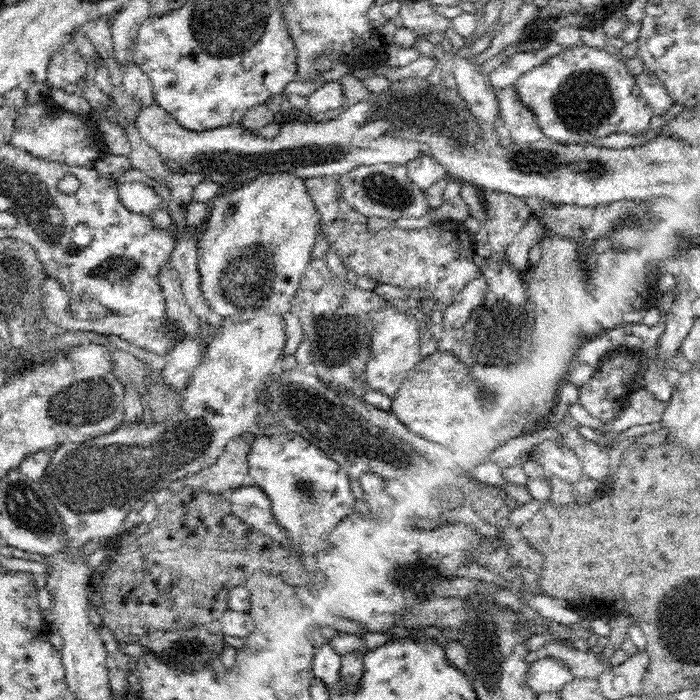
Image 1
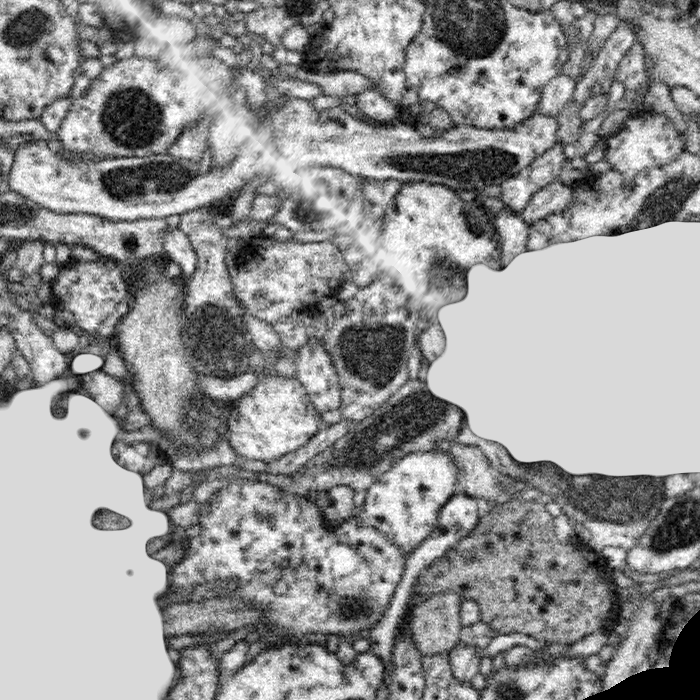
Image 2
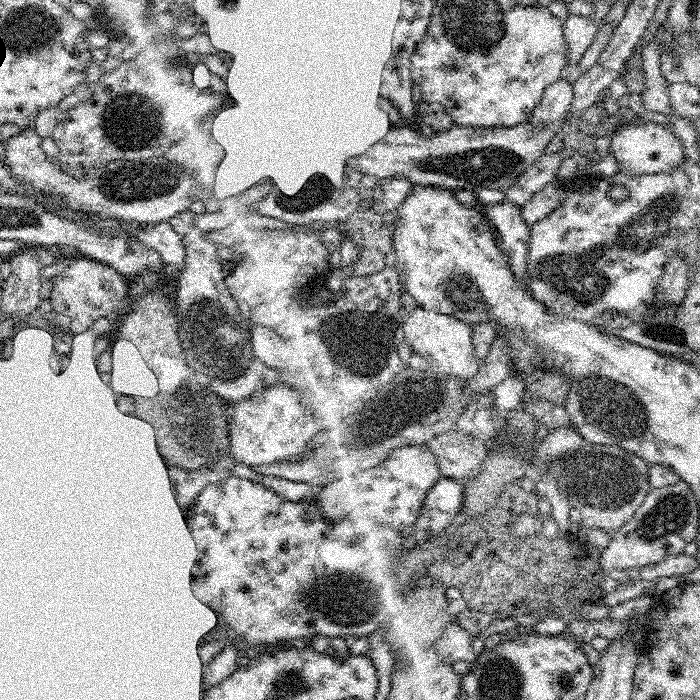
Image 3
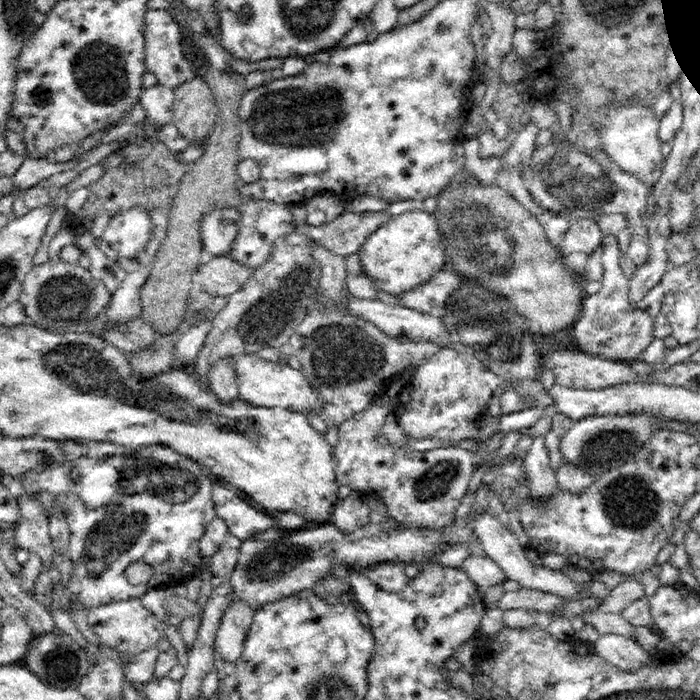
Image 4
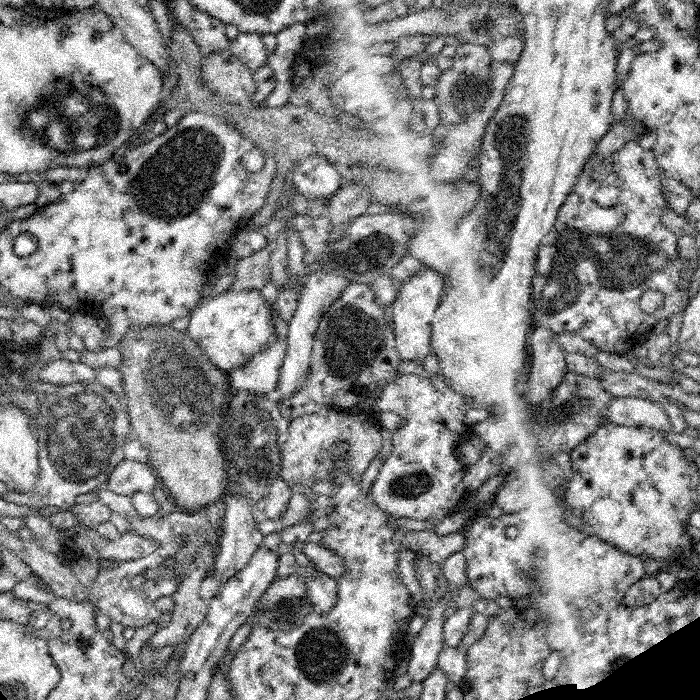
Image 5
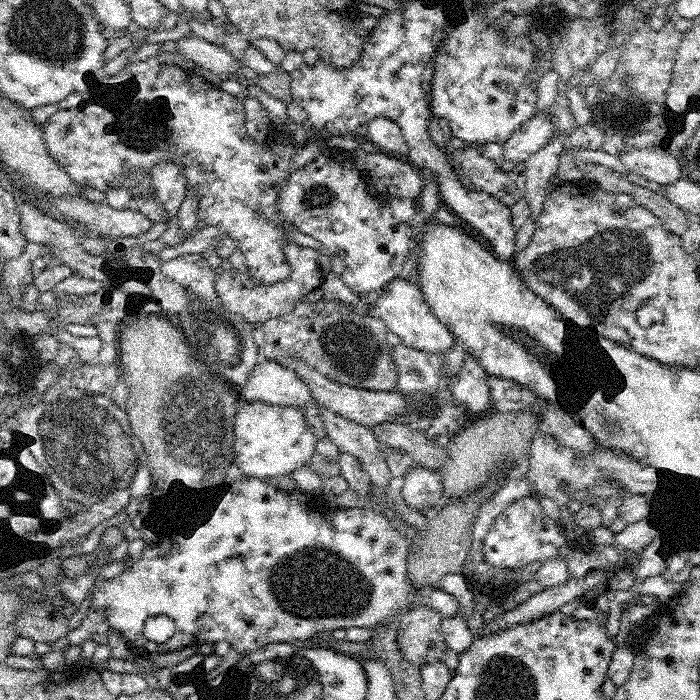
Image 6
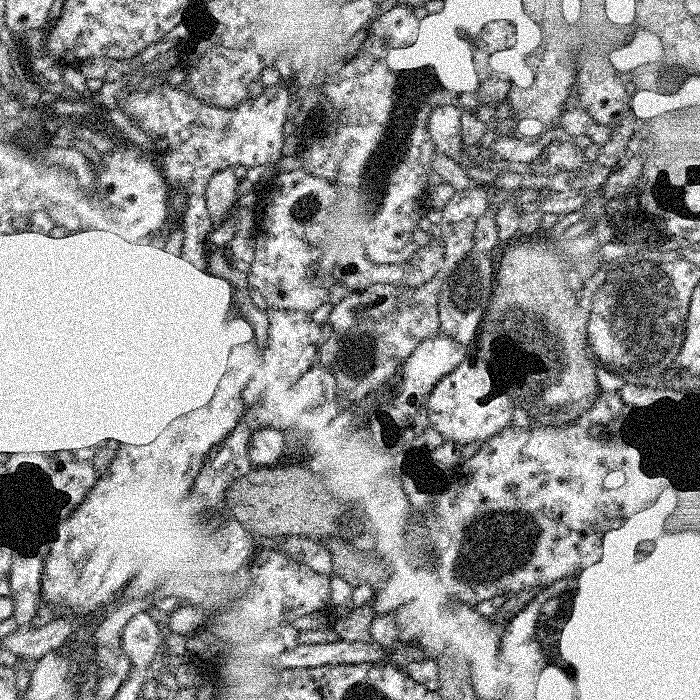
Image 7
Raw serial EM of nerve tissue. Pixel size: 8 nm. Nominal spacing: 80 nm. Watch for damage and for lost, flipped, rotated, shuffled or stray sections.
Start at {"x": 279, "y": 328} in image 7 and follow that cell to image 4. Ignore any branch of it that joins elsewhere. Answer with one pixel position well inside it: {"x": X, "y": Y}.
{"x": 271, "y": 384}

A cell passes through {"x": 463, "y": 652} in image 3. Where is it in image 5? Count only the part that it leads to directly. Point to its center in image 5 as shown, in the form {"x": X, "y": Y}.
{"x": 249, "y": 48}

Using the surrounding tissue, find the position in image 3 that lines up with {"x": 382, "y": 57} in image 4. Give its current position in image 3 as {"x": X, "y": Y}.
{"x": 233, "y": 625}

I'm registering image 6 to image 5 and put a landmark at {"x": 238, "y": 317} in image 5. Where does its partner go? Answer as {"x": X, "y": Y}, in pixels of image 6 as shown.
{"x": 281, "y": 438}

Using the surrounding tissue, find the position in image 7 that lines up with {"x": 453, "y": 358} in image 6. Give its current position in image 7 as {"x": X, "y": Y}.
{"x": 257, "y": 398}

